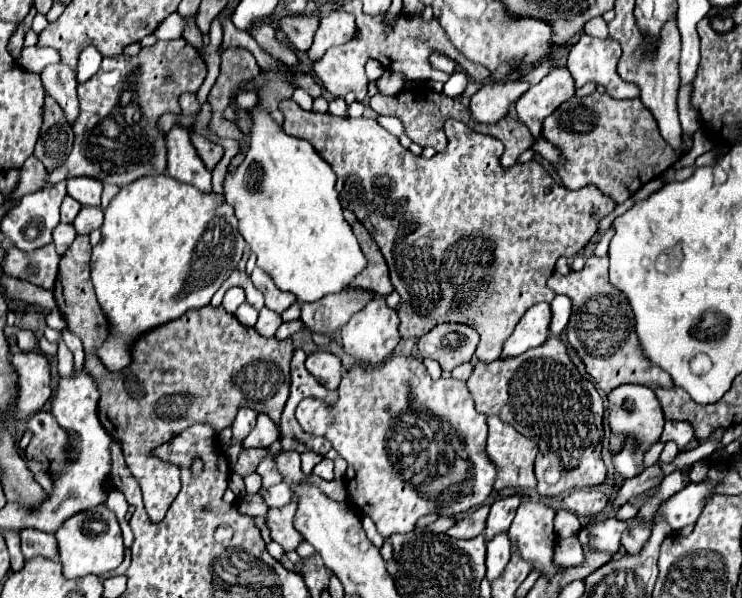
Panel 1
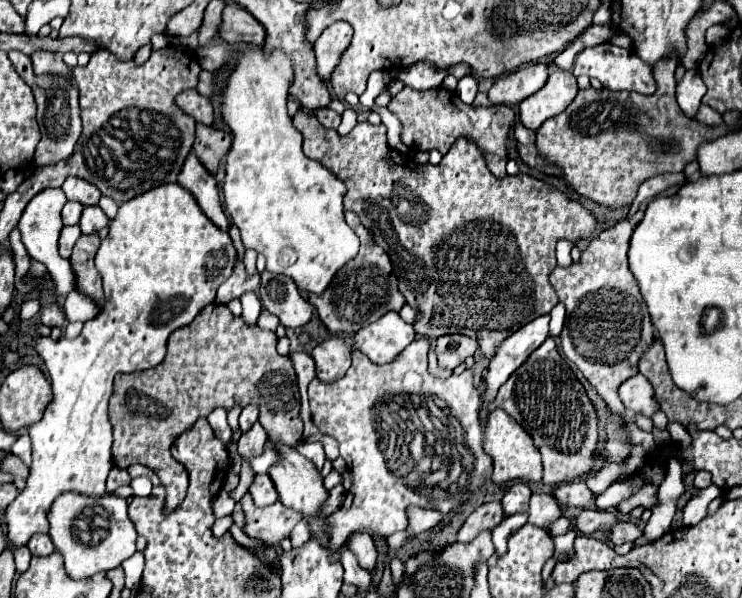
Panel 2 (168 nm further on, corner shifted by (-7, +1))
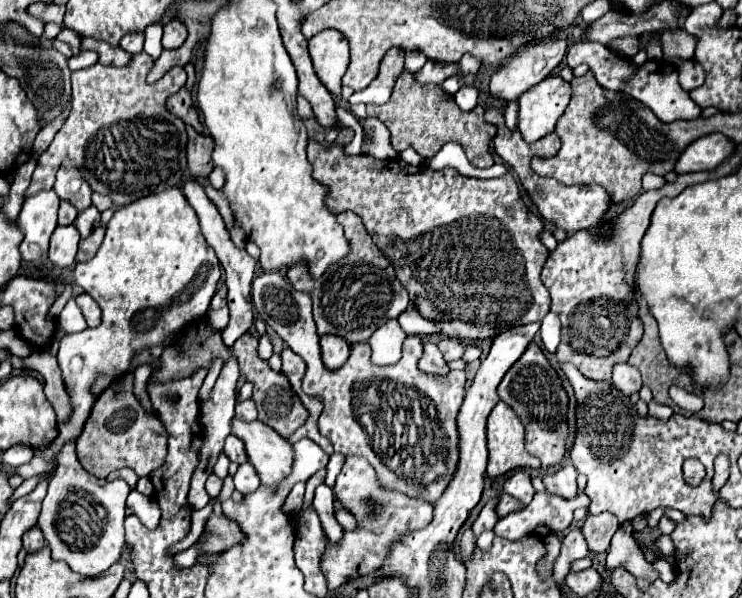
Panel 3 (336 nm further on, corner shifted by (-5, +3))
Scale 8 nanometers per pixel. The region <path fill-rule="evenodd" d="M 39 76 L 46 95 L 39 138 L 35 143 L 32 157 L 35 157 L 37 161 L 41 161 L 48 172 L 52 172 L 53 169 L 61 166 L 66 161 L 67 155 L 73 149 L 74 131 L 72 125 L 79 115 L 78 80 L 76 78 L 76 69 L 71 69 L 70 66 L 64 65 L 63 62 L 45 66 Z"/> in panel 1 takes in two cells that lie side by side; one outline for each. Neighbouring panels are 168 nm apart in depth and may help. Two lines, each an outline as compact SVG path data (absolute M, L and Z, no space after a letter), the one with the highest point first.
M59 62L45 66L39 76L46 95L52 96L58 102L68 122L73 125L79 115L76 69Z
M45 95L43 104L42 124L40 127L39 138L35 143L32 157L43 163L43 167L48 172L52 172L56 167L61 166L71 152L74 145L74 131L72 125L65 117L65 113L58 102L52 96Z

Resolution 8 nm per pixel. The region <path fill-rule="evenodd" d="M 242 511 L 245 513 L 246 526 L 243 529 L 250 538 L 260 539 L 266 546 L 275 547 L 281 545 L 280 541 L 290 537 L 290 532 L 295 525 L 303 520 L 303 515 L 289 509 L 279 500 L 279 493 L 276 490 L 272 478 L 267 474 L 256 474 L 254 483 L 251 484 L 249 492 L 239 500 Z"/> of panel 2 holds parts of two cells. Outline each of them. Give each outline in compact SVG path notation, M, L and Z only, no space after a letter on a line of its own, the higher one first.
M256 474L254 483L249 488L254 504L264 508L279 501L279 493L276 490L272 478L267 474Z
M246 492L239 503L246 517L243 531L250 538L260 539L266 546L281 545L280 541L289 538L295 525L303 520L301 513L289 509L280 500L268 507L257 507L250 492Z

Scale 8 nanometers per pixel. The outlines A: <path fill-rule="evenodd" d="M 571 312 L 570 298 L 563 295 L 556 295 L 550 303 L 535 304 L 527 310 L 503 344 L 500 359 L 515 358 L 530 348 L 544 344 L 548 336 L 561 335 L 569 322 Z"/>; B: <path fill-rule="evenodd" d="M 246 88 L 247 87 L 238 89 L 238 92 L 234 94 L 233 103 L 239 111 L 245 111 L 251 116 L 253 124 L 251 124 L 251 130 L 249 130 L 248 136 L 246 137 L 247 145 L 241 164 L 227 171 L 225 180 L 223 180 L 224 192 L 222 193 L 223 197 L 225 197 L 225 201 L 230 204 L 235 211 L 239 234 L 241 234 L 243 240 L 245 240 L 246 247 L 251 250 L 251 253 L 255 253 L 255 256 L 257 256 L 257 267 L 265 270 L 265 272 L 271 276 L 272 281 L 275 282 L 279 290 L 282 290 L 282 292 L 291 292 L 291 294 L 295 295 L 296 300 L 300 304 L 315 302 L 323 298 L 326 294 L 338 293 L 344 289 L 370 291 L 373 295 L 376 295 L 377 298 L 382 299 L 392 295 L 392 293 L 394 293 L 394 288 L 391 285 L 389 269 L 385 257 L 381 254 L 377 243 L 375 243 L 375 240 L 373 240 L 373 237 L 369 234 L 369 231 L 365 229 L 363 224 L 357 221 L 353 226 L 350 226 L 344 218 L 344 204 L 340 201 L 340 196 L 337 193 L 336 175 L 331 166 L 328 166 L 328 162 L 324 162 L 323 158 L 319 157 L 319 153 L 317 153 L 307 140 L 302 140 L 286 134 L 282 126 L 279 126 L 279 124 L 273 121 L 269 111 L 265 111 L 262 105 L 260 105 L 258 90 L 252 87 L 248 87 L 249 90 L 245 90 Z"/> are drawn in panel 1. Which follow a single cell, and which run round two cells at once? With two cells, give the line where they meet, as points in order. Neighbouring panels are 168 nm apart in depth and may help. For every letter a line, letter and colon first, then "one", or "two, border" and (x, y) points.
A: two, border (550, 303), (550, 321), (548, 324), (550, 334)
B: two, border (351, 226), (358, 246), (366, 257), (366, 265), (345, 286), (346, 288)

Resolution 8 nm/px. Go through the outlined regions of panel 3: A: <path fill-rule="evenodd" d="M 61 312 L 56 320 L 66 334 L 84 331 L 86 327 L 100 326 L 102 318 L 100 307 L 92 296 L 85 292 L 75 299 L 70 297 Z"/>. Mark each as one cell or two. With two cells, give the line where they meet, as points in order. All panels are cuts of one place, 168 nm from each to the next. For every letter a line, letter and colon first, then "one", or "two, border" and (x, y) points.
A: two, border (75, 299), (76, 305), (87, 326)

